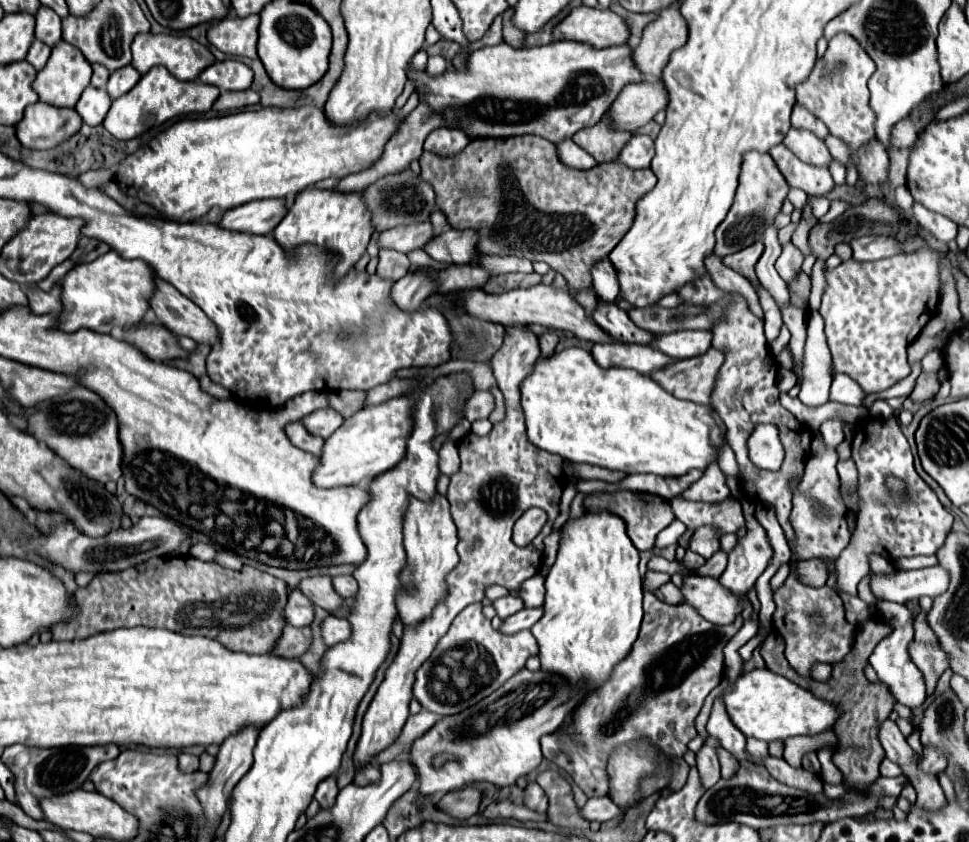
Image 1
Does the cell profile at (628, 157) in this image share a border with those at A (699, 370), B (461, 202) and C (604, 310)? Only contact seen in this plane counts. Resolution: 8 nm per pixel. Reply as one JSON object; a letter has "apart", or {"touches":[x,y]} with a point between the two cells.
{"A":"apart","B":{"touches":[630,167]},"C":"apart"}

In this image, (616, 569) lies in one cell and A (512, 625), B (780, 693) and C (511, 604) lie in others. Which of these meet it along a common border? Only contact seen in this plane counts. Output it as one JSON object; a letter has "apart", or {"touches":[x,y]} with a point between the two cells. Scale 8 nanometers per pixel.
{"A":{"touches":[538,619]},"B":"apart","C":"apart"}

